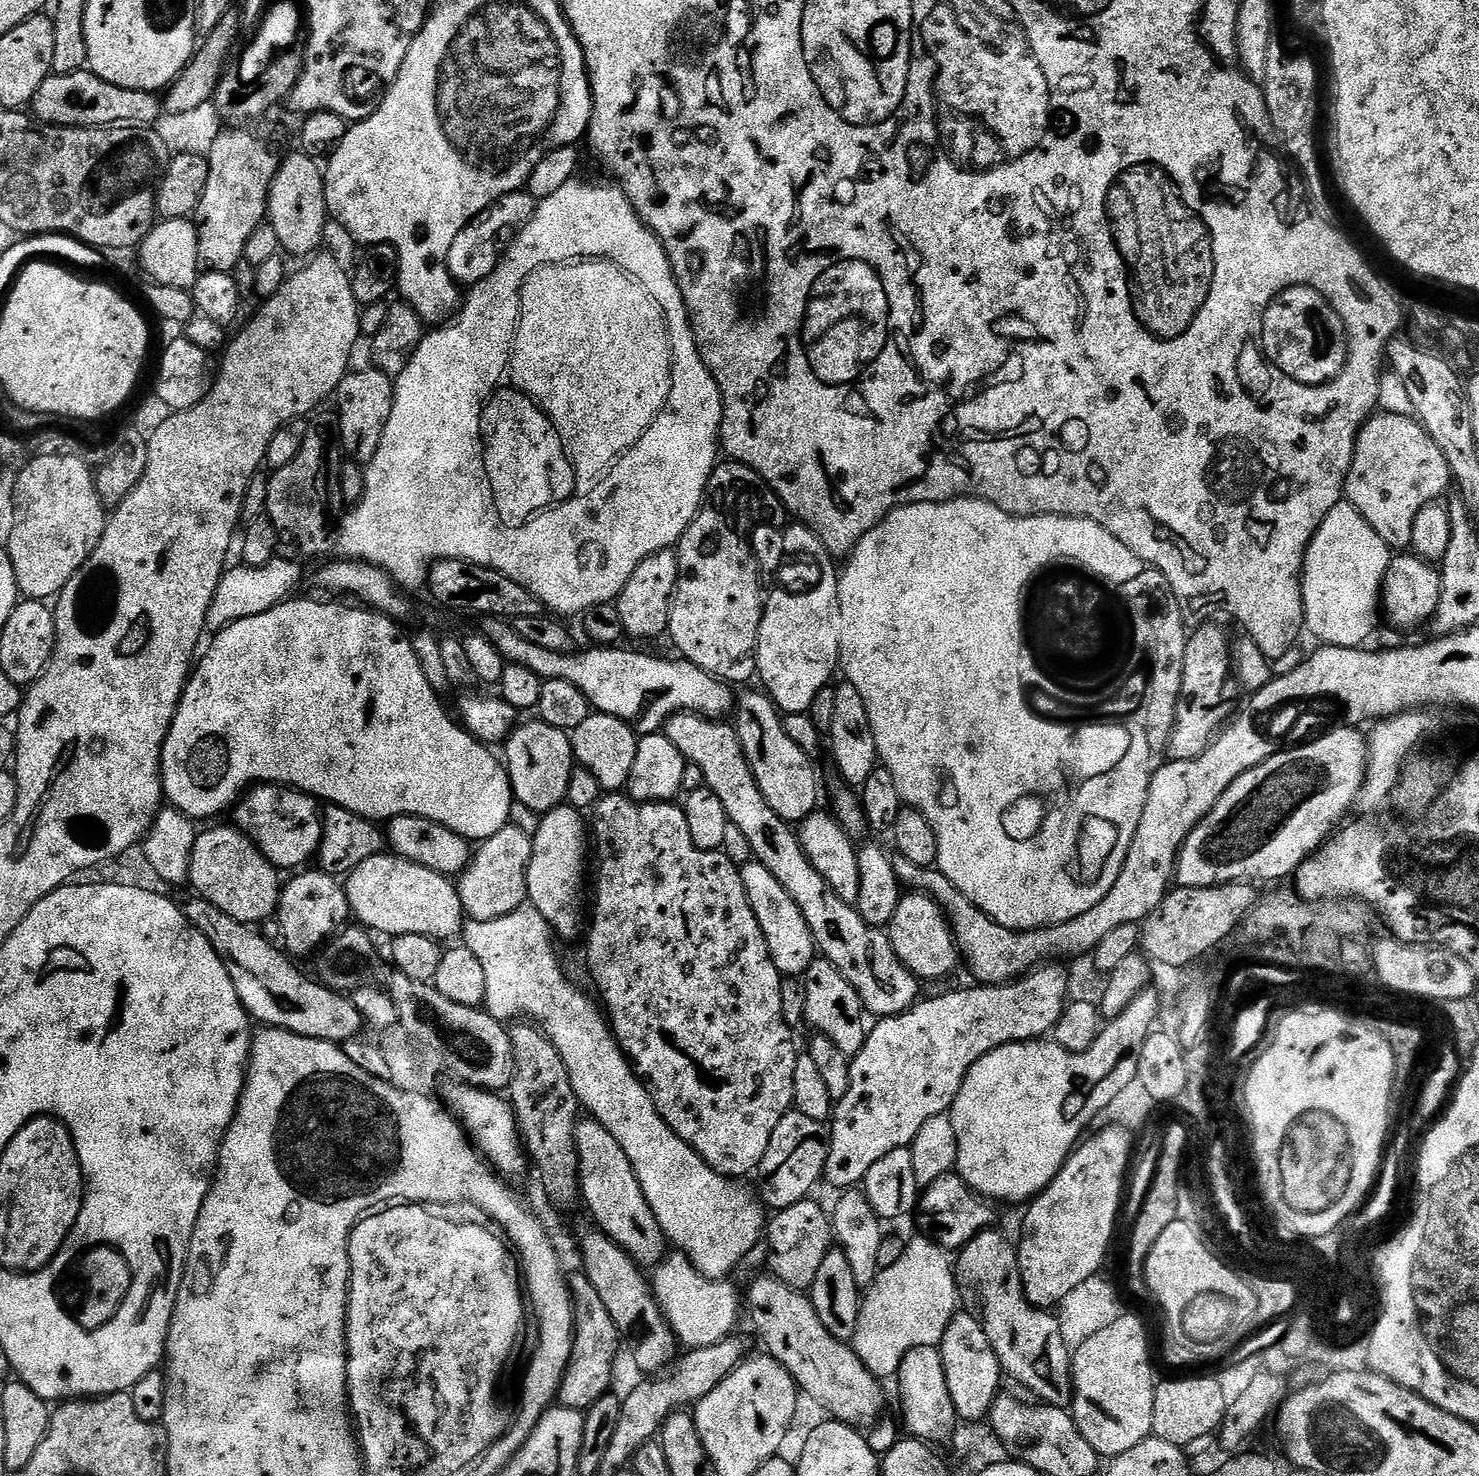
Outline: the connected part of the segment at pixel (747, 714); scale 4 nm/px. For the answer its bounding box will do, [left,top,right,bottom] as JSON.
[734,691,817,822]

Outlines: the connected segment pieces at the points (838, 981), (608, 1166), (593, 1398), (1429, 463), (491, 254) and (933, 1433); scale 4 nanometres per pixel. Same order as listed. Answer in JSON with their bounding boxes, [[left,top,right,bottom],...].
[[804,958,869,1058],[576,1118,666,1264],[558,1270,622,1410],[1344,411,1453,550],[447,190,537,286],[896,1346,959,1444]]

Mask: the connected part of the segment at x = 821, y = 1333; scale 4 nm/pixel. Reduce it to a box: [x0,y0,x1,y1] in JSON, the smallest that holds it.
[746,1274,884,1430]

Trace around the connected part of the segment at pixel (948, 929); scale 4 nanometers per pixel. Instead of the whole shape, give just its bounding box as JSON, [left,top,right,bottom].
[886,891,961,981]

